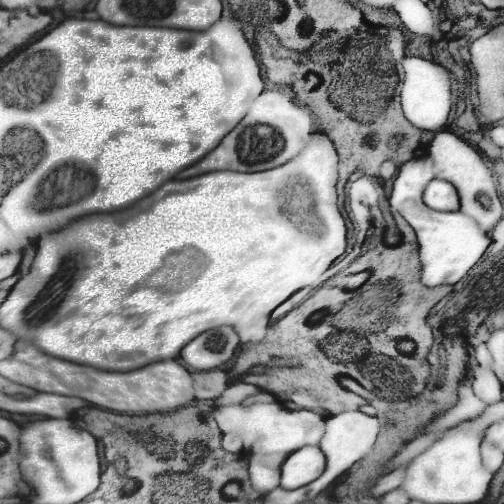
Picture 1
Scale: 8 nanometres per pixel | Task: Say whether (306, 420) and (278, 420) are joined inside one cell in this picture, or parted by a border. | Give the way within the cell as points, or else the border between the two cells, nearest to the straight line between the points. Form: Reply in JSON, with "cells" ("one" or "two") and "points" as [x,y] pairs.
{"cells":"one","points":[[292,420]]}

